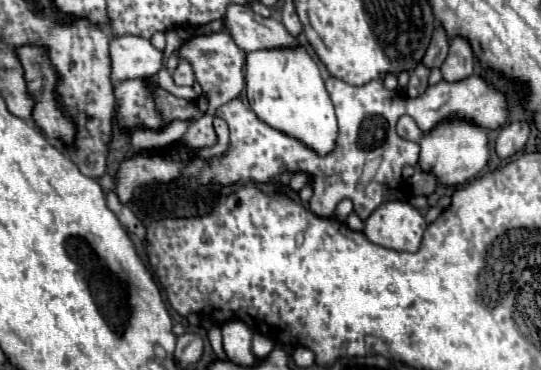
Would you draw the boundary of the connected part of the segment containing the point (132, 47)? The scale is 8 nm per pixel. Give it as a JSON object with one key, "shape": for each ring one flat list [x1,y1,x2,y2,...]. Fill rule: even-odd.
{"shape":[[137,35,113,37,109,41,109,57,113,83,155,77,163,65,163,53,157,51,149,39]]}

